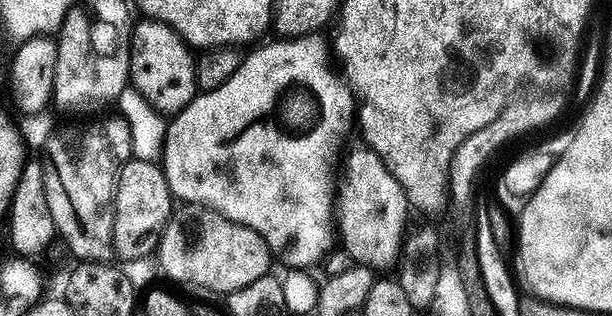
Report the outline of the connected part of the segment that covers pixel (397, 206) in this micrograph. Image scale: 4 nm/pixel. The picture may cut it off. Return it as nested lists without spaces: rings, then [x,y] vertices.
[[[368,155],[367,164],[359,160],[352,166],[351,185],[337,200],[337,236],[341,248],[352,256],[354,263],[372,270],[387,268],[404,251],[403,220],[408,209],[405,190],[393,178],[378,156]]]

